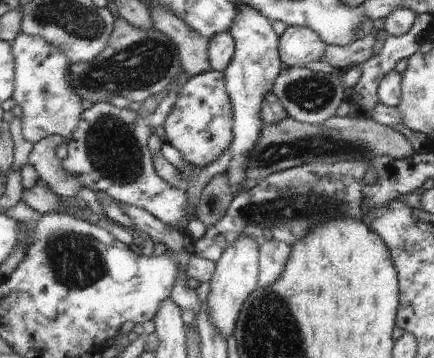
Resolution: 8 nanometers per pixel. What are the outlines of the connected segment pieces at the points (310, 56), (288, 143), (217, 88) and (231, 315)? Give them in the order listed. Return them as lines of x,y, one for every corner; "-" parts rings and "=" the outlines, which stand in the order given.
288,27
279,36
279,57
286,67
303,67
321,60
326,43
306,27
=
286,117
276,124
263,123
262,134
248,156
245,178
262,180
271,174
306,163
335,163
388,155
395,159
407,159
416,153
410,141
398,131
364,117
350,119
332,117
322,124
304,124
=
210,70
194,76
185,86
161,132
189,164
203,168
231,146
234,122
234,106
227,92
226,77
222,71
=
248,233
235,236
217,260
212,280
209,280
211,292
205,300
209,306
209,317
226,340
234,334
245,303
258,287
259,246
254,237

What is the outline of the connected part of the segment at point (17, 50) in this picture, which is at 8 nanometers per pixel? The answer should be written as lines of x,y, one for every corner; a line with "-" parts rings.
20,32
10,42
16,57
17,87
15,100
23,107
23,136
34,145
49,136
63,136
71,139
79,129
83,114
87,111
82,106
82,97
73,83
71,66
73,60
55,44
43,36
32,36

